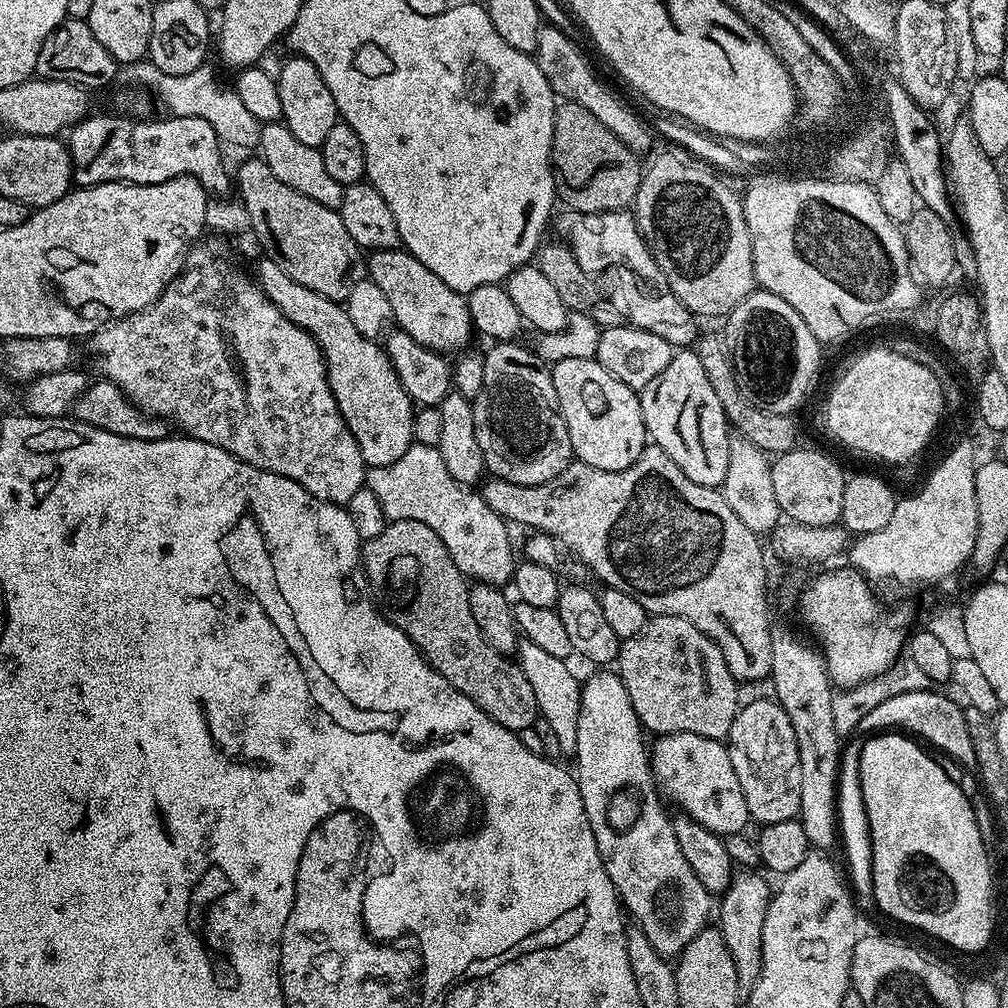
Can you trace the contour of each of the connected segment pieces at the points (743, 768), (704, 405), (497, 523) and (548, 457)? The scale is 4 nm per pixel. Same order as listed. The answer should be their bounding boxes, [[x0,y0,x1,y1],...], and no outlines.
[[726,699,802,824],[638,351,730,489],[365,442,516,586],[472,342,574,486]]

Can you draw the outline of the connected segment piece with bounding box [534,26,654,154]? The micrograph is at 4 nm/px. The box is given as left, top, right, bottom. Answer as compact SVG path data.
M541 27L534 55L542 74L546 74L546 82L550 82L552 91L561 101L586 106L586 110L590 110L590 114L594 114L594 118L598 118L598 122L602 122L602 126L606 126L606 130L610 130L610 134L614 134L614 138L621 140L631 152L644 154L644 151L651 146L654 132L648 124L649 129L644 125L645 117L633 105L632 109L630 105L623 104L596 77L595 70L580 53L579 46L562 29Z

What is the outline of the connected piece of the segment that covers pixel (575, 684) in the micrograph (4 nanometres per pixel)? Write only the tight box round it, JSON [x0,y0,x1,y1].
[518,639,581,753]

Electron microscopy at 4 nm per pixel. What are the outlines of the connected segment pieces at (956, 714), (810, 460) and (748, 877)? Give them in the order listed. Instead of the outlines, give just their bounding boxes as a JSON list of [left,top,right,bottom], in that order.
[[857,690,977,769],[772,446,846,526],[718,870,774,994]]

